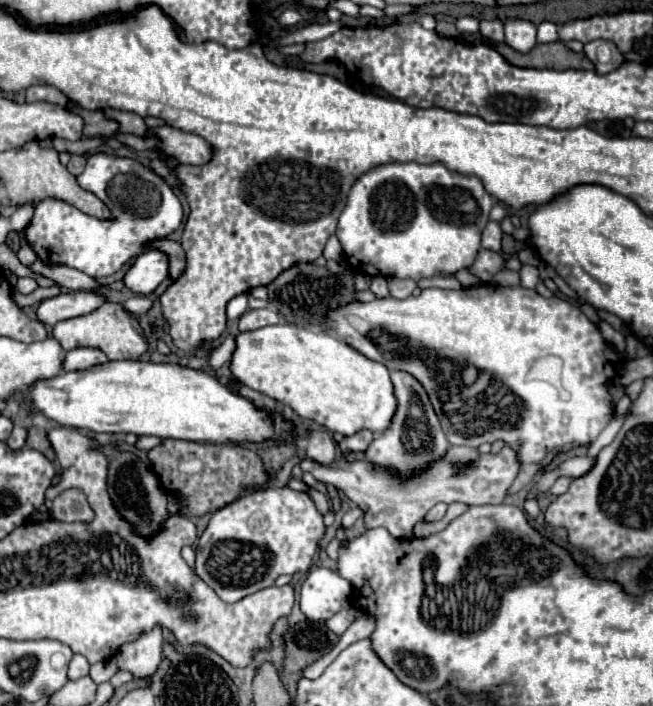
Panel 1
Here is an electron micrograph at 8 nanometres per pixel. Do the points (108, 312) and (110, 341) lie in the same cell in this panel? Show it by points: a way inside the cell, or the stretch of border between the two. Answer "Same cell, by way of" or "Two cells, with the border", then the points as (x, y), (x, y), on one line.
Same cell, by way of (110, 326)

